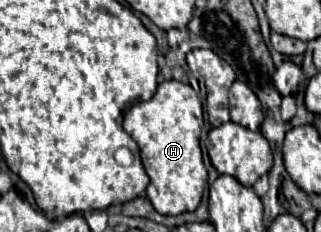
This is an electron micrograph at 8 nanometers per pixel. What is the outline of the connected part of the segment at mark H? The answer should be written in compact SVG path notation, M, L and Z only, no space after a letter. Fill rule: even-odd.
M165 80L147 102L137 102L123 120L125 132L137 142L143 166L151 178L145 194L159 214L177 216L193 212L201 204L207 184L207 168L199 146L203 106L197 92L179 80Z

